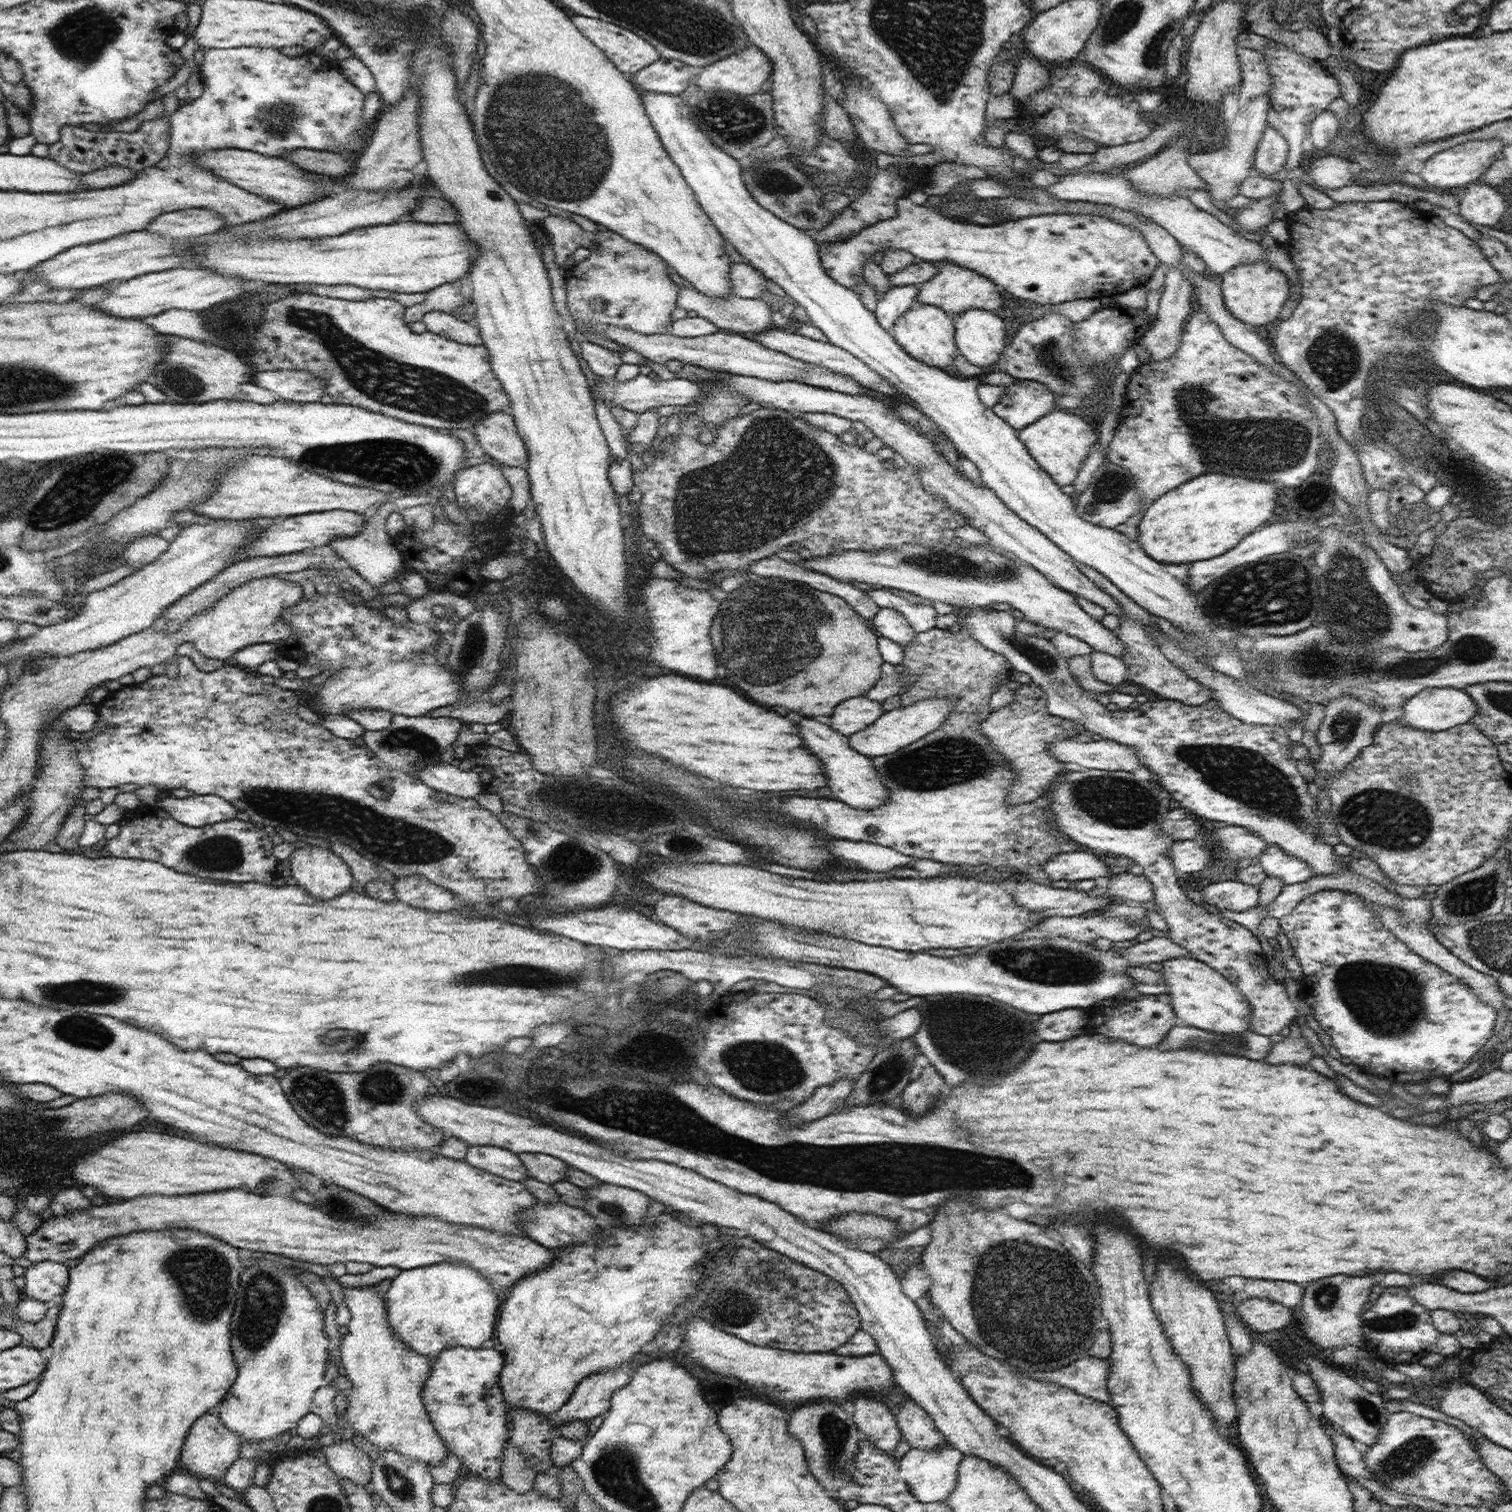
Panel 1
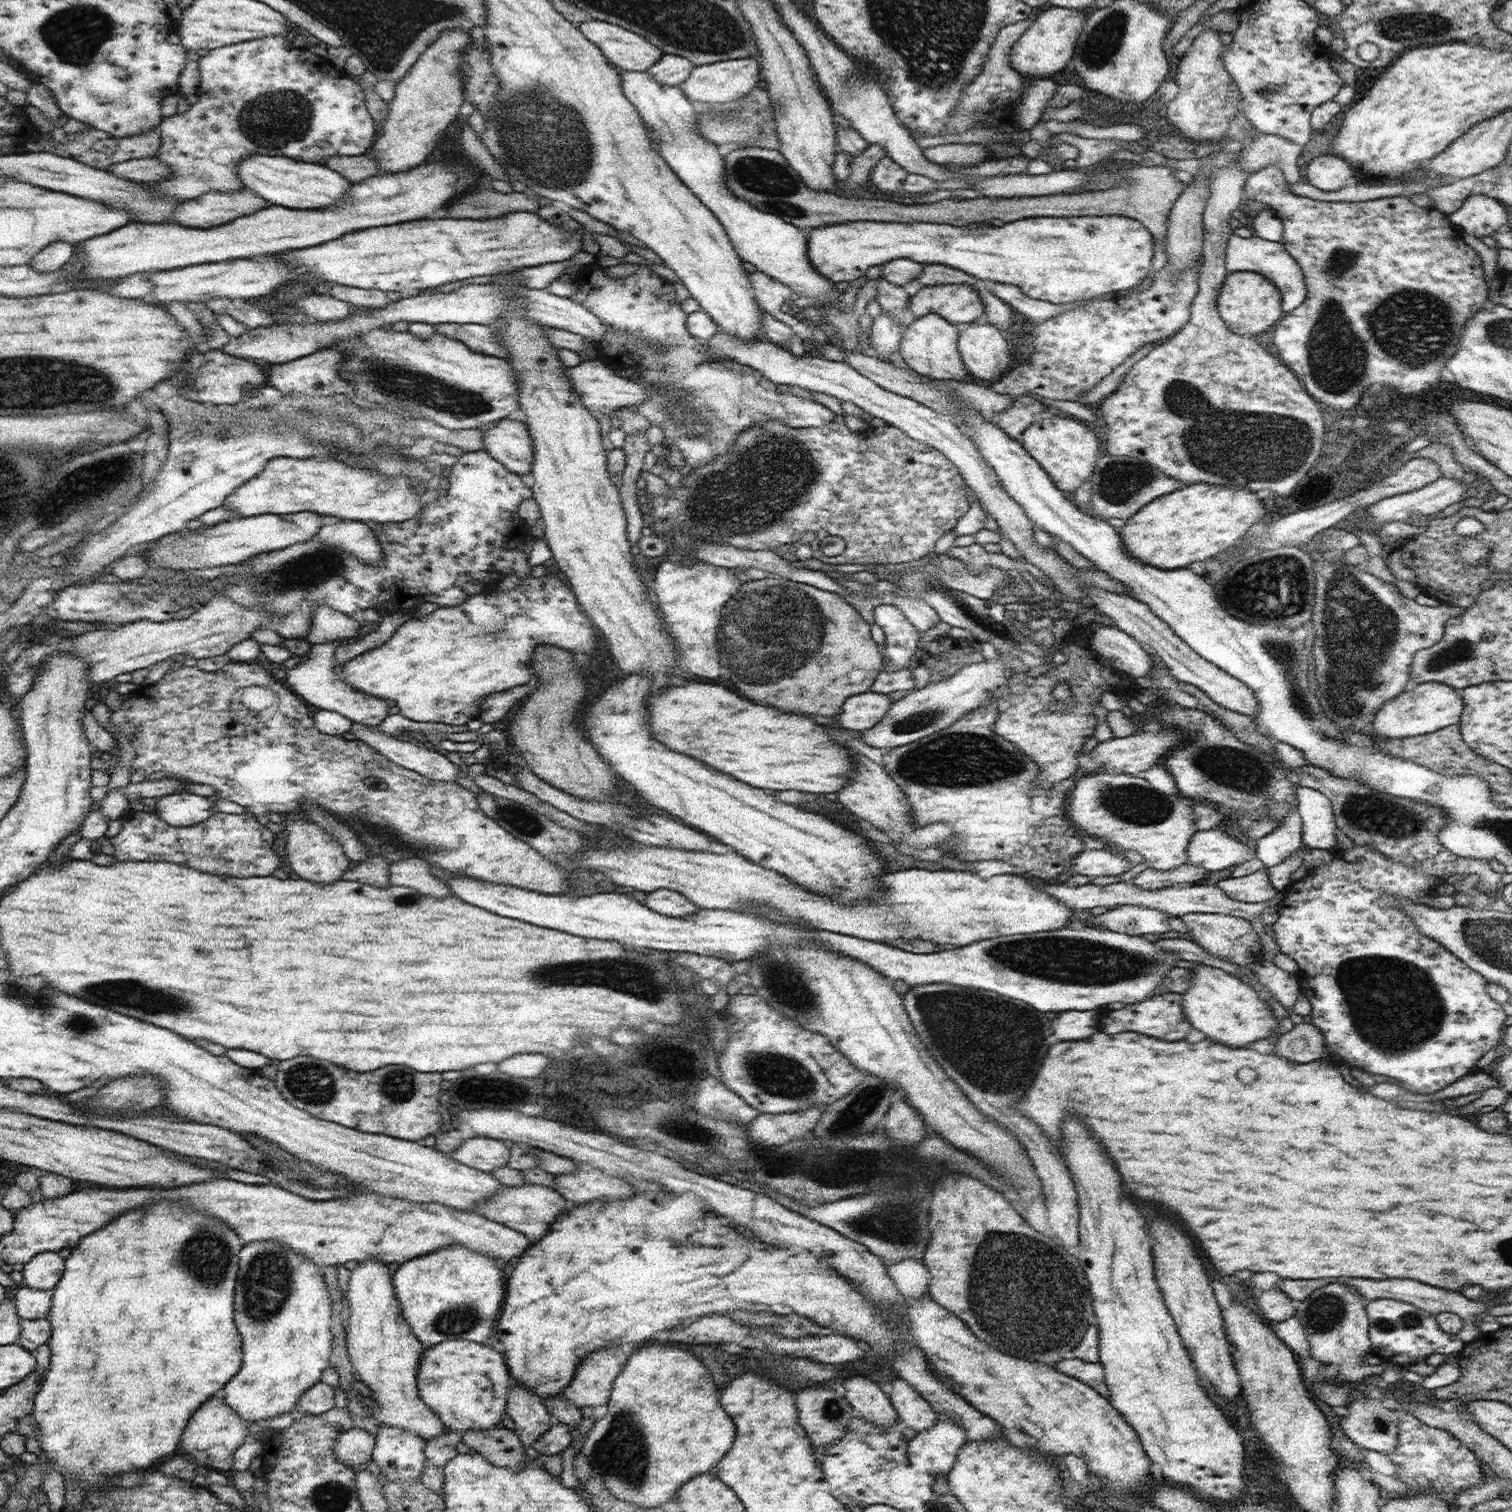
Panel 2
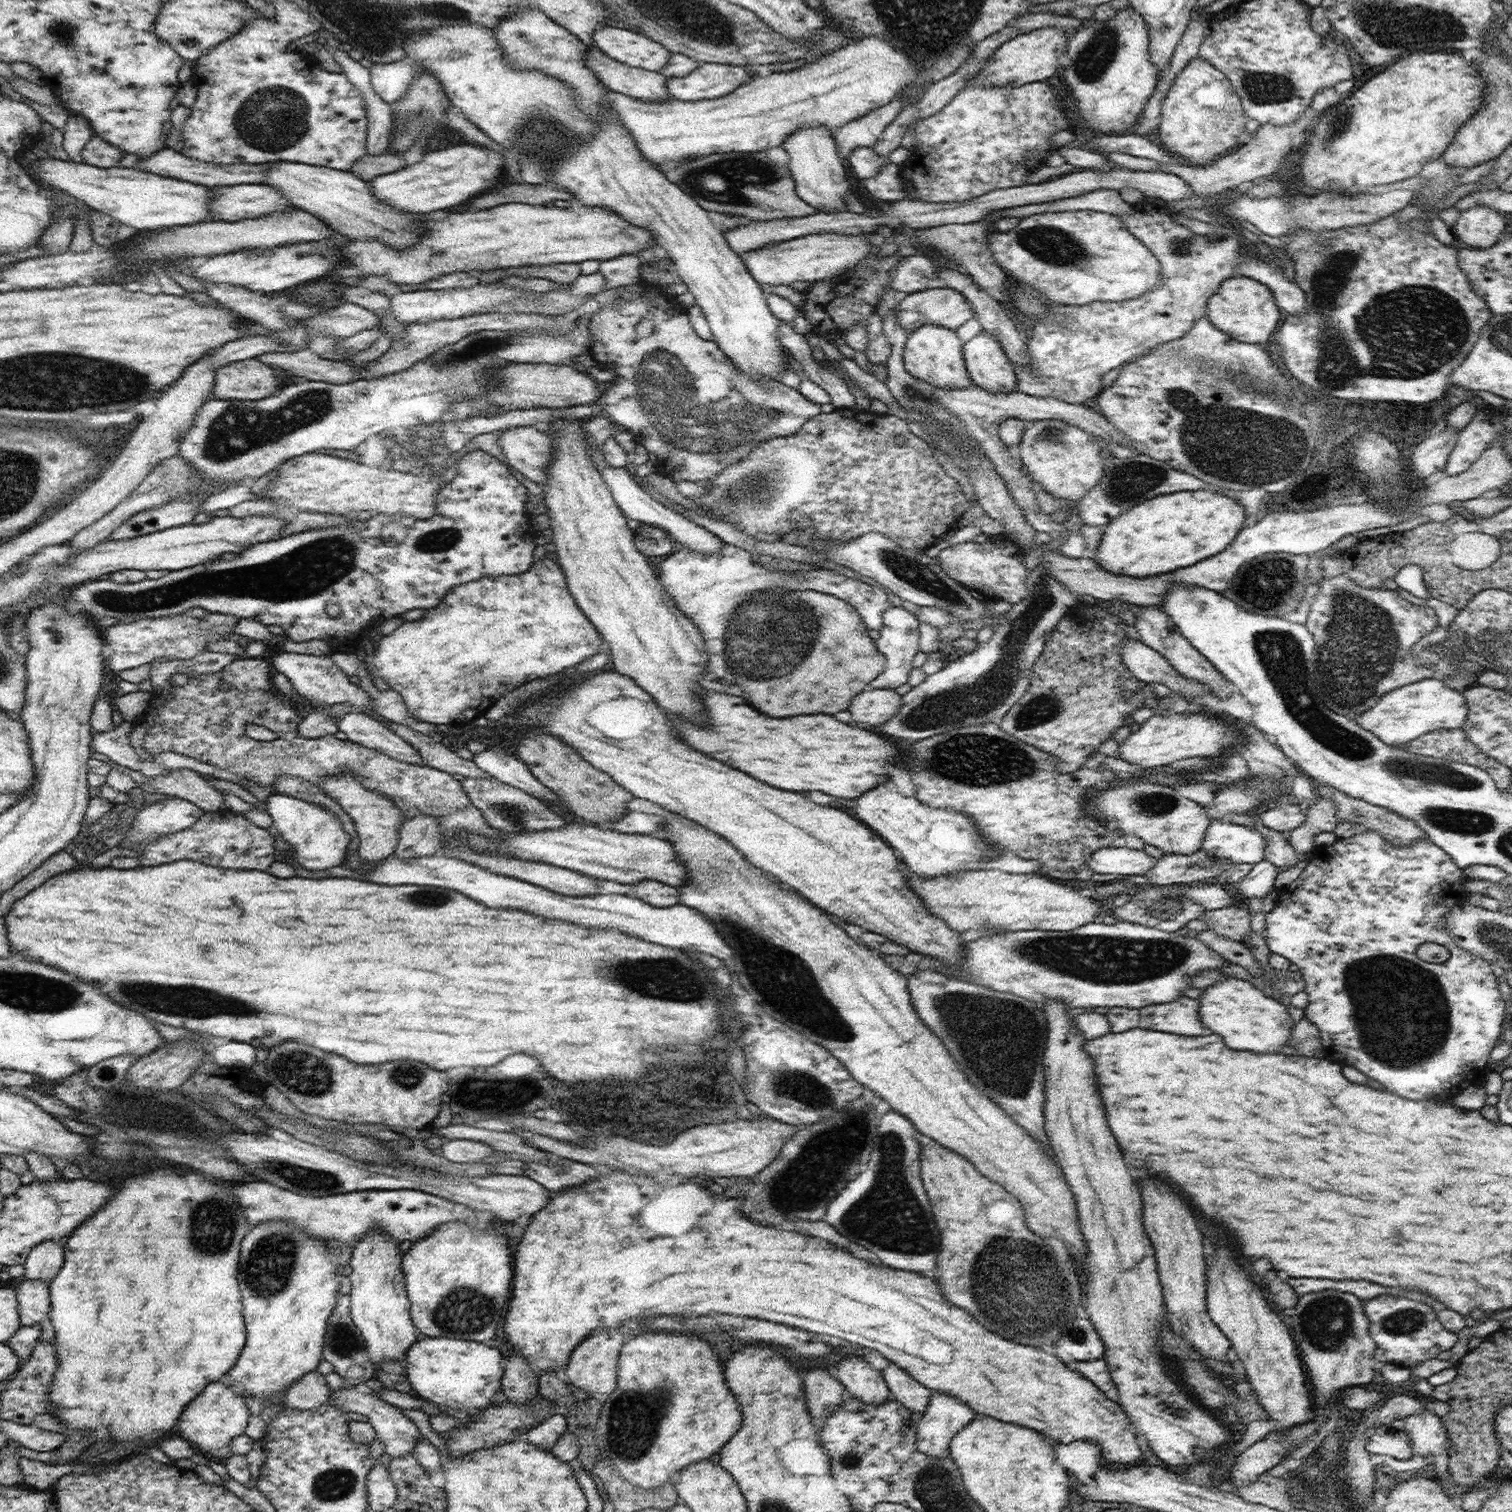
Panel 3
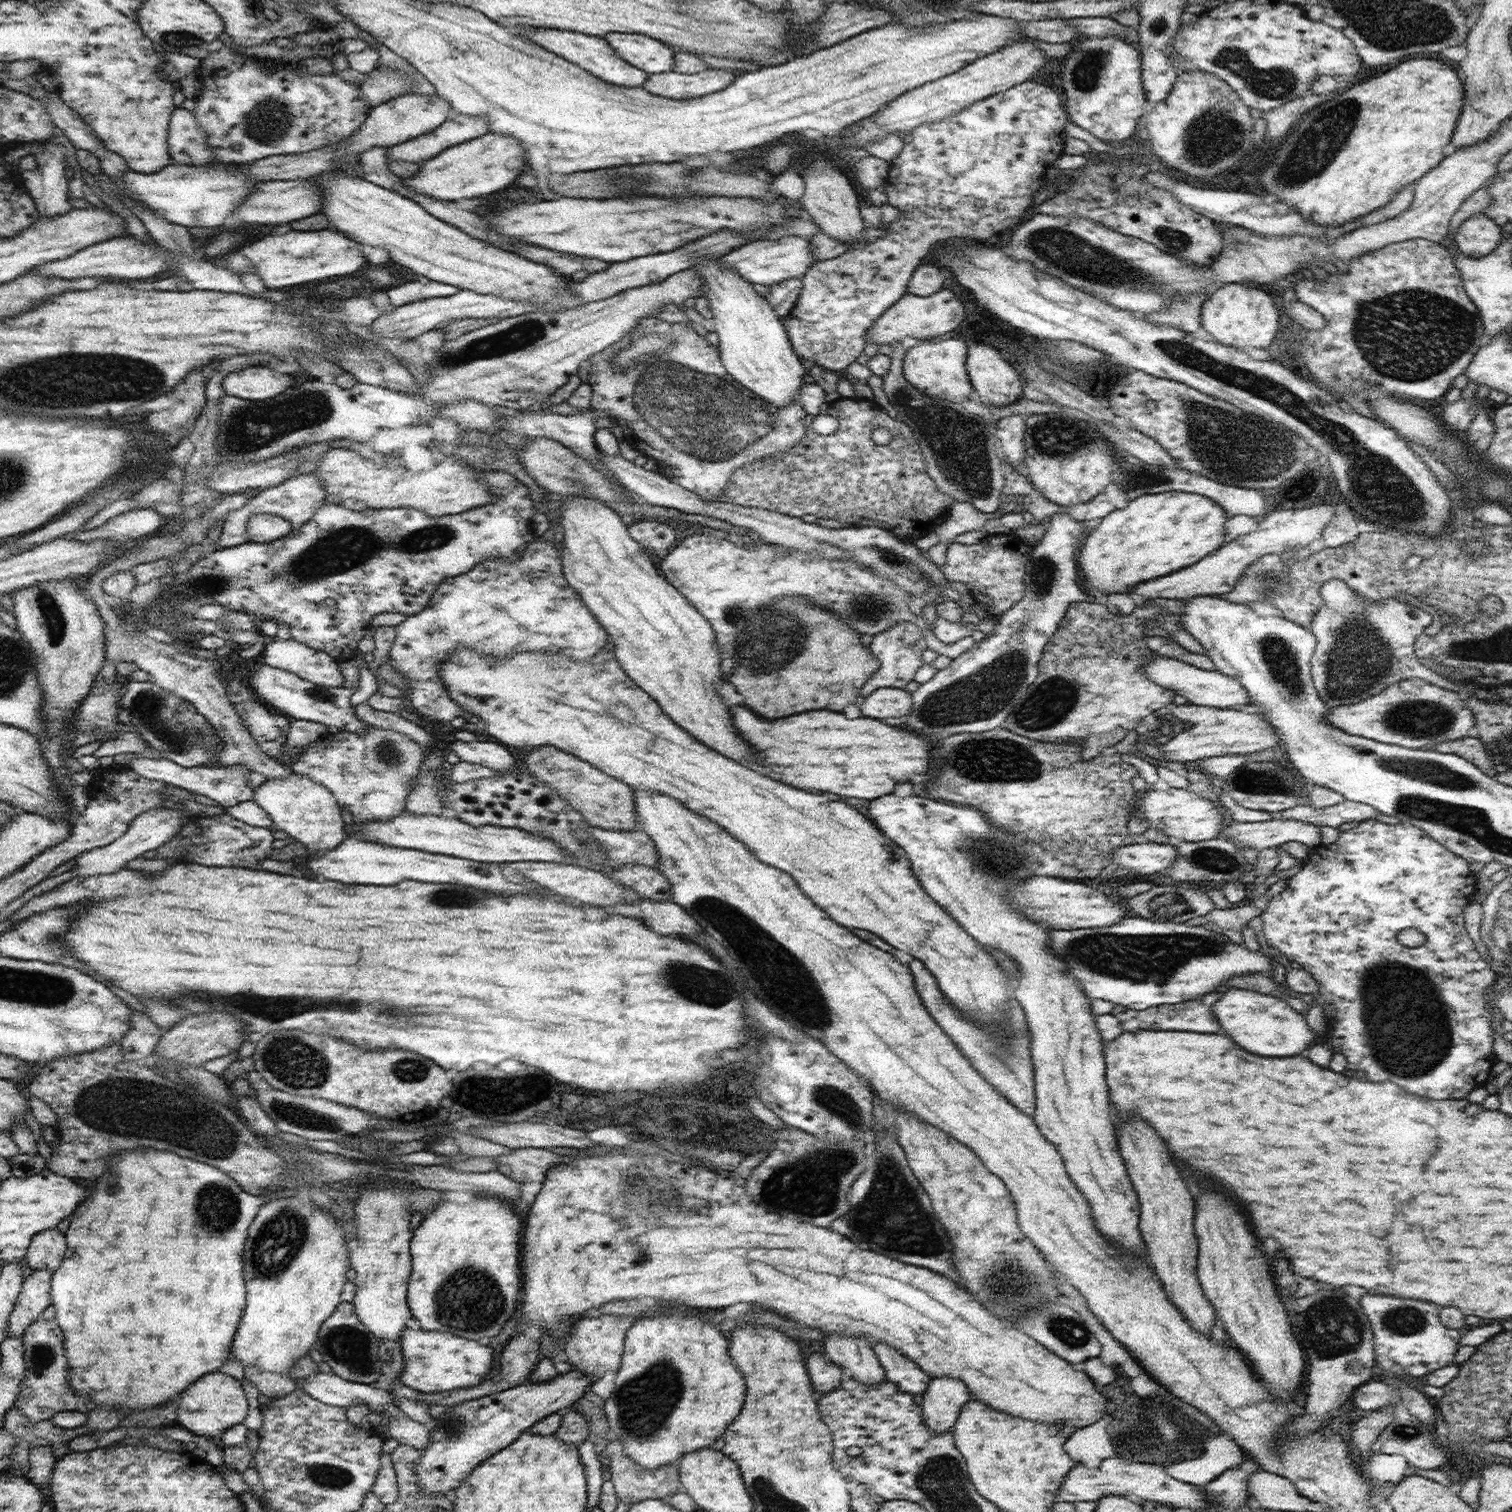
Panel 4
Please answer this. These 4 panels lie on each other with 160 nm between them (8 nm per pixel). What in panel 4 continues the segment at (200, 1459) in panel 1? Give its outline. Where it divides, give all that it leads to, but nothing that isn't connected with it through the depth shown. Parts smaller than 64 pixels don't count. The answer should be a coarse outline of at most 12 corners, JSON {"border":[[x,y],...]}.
{"border":[[208,1372],[182,1392],[175,1425],[214,1439],[247,1417],[242,1383]]}

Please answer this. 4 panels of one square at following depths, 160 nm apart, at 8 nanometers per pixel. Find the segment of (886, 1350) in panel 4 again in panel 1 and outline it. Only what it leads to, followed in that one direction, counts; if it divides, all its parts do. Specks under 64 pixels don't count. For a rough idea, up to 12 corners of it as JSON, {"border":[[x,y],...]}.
{"border":[[907,1398],[895,1420],[911,1448],[947,1445],[932,1417]]}

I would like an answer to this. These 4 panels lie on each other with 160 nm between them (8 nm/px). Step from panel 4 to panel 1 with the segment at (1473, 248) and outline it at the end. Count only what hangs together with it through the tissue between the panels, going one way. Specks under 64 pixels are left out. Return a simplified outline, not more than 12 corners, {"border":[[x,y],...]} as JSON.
{"border":[[1467,185],[1456,210],[1462,220],[1495,226],[1508,205],[1500,189]]}

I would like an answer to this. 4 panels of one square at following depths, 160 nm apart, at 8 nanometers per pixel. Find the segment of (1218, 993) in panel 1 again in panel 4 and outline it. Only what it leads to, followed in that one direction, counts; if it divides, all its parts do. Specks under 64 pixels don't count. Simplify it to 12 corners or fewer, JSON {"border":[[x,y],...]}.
{"border":[[1232,988],[1212,1012],[1240,1048],[1294,1056],[1314,1042],[1280,997]]}

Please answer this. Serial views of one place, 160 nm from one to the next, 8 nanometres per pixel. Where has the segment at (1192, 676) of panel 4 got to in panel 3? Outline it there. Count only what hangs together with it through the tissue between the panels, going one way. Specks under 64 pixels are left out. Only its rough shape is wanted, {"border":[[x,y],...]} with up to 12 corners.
{"border":[[1126,640],[1124,664],[1142,682],[1184,698],[1213,694],[1182,676],[1156,649]]}

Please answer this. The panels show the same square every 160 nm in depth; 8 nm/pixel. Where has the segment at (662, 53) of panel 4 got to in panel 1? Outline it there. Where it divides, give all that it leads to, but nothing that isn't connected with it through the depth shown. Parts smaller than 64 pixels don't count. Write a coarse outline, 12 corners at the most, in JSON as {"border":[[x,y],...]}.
{"border":[[576,14],[571,21],[623,74],[661,57],[639,34]]}

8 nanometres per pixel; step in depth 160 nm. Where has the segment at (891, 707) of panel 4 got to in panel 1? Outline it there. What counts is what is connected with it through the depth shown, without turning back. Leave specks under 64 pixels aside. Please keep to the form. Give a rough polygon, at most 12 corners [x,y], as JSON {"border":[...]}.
{"border":[[850,698],[836,706],[832,728],[854,734],[868,728],[883,704]]}

